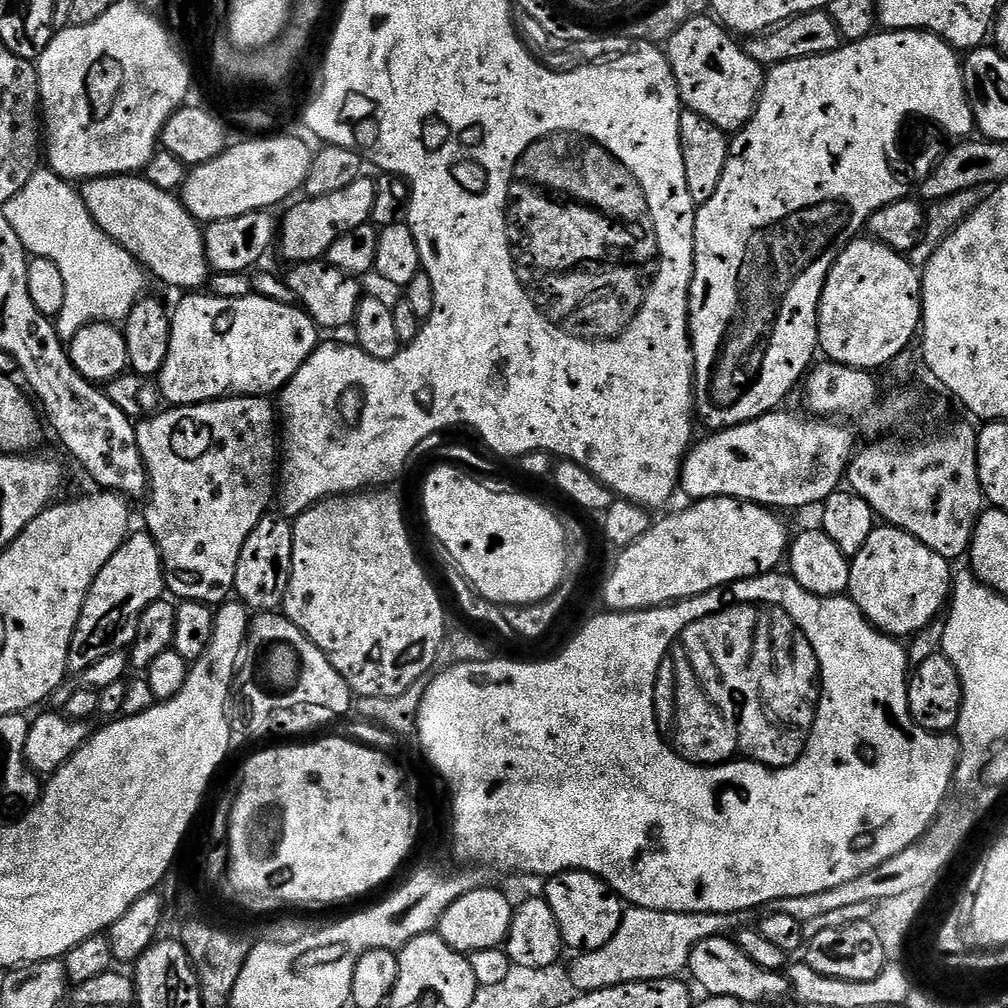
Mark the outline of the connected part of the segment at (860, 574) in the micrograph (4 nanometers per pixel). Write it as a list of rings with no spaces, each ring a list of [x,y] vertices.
[[[877,526],[870,538],[866,538],[866,546],[851,557],[850,563],[852,569],[847,595],[860,607],[864,617],[888,636],[915,636],[937,619],[949,603],[953,565],[901,528]]]

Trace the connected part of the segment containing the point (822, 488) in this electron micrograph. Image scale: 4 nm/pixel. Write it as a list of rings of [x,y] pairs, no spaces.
[[[777,410],[775,412],[768,412],[764,416],[754,418],[745,424],[739,424],[733,428],[722,428],[711,433],[712,437],[709,440],[693,443],[688,450],[688,455],[684,457],[680,466],[680,478],[678,481],[679,487],[684,488],[684,492],[693,501],[708,500],[712,496],[729,496],[735,500],[749,500],[752,504],[763,504],[764,507],[773,510],[781,510],[780,508],[808,508],[811,504],[815,506],[823,505],[831,492],[837,491],[841,487],[842,481],[845,479],[848,462],[854,455],[854,447],[852,448],[852,432],[848,428],[843,428],[842,425],[836,424],[835,419],[832,418],[808,418],[812,420],[804,421],[800,416],[791,416],[785,410]]]

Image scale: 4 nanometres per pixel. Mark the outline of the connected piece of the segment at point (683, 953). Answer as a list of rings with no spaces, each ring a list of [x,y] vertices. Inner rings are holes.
[[[630,906],[625,909],[622,922],[610,942],[596,951],[579,953],[567,967],[566,975],[572,987],[582,994],[636,981],[675,979],[687,969],[692,948],[698,942],[753,927],[757,920],[753,909],[742,912],[670,912]]]

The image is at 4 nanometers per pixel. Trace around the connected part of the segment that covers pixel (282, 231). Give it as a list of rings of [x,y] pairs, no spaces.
[[[361,174],[350,186],[334,190],[334,194],[322,198],[304,198],[301,204],[293,203],[284,220],[278,224],[278,252],[288,259],[289,265],[311,264],[327,257],[330,246],[352,232],[358,226],[369,223],[374,210],[376,180],[368,174]]]

